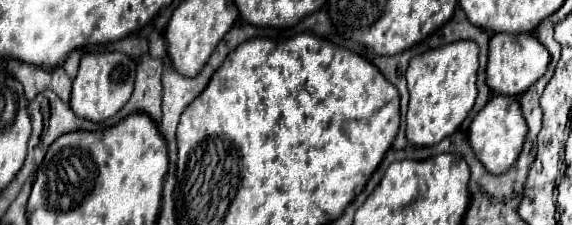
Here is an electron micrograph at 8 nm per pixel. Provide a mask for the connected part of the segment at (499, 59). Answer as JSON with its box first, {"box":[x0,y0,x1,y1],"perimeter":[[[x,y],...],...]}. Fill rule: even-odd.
{"box":[486,34,550,96],"perimeter":[[[494,34],[490,40],[486,84],[494,94],[520,96],[524,94],[538,78],[544,76],[550,62],[548,50],[538,42],[534,34]]]}

